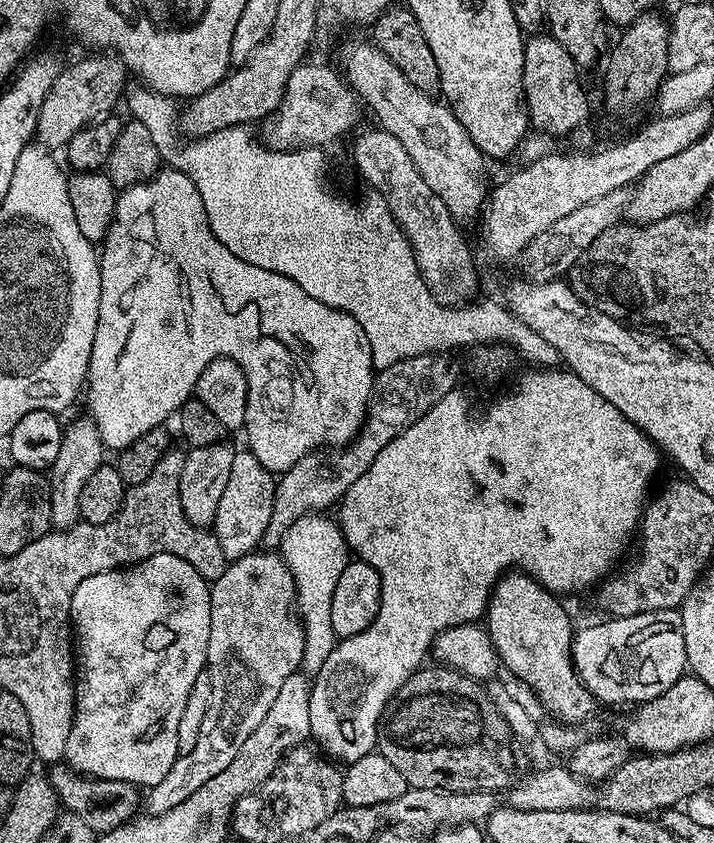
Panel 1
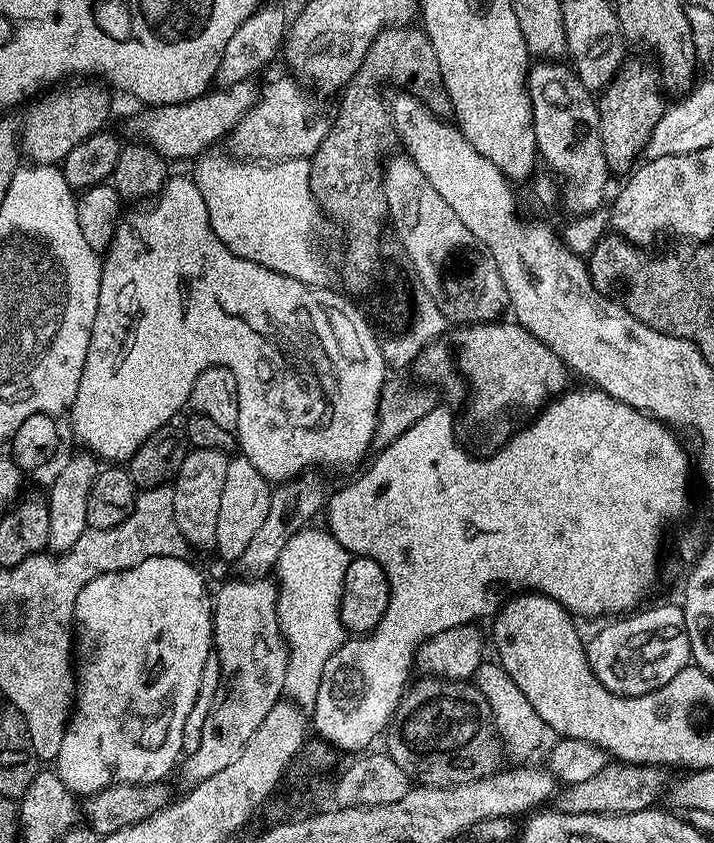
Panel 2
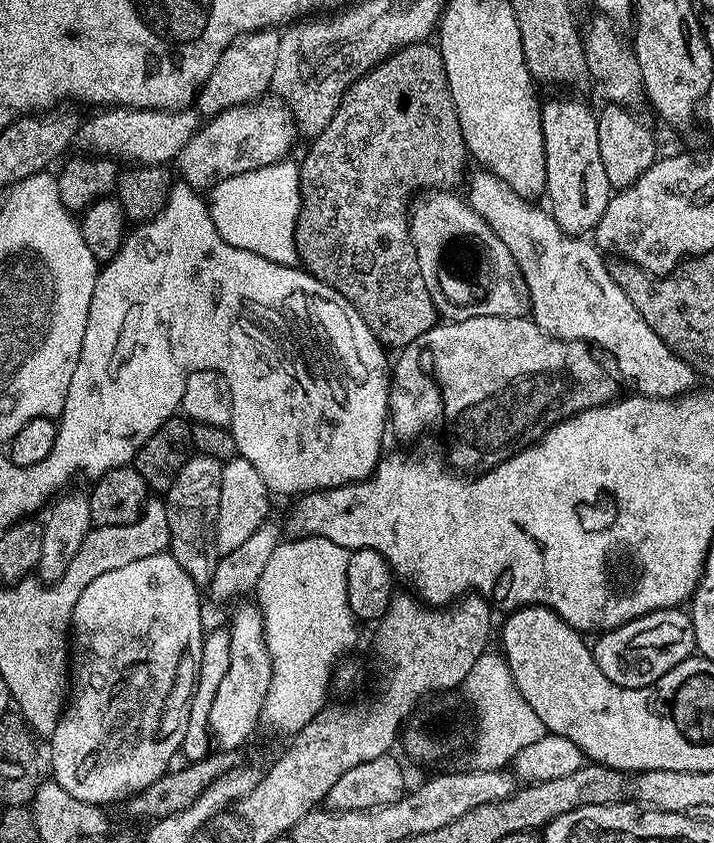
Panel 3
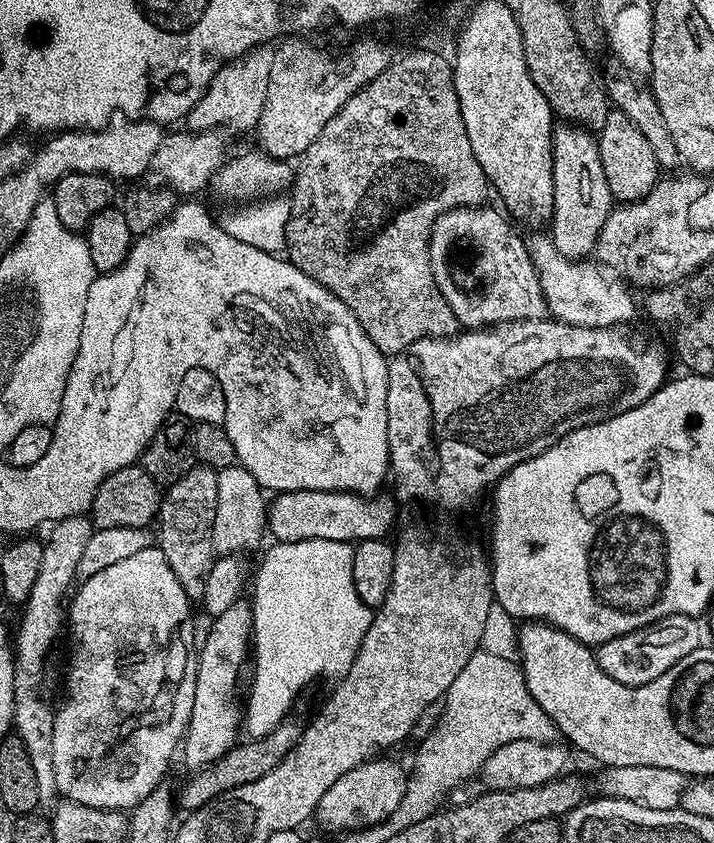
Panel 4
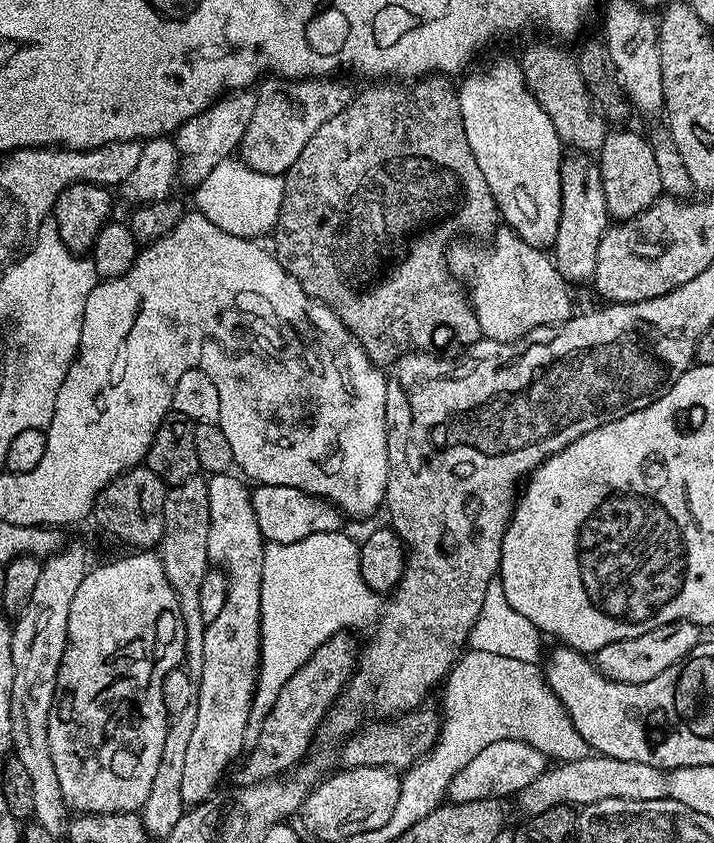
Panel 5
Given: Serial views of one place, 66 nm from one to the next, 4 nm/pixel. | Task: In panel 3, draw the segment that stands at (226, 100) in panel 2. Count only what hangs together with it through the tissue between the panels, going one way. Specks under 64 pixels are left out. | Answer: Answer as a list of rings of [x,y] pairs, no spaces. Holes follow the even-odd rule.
[[[108,106],[97,116],[92,116],[81,123],[76,131],[75,147],[81,153],[95,154],[100,158],[111,158],[128,166],[167,165],[180,153],[182,146],[190,142],[202,124],[201,117],[192,110],[163,112],[157,108],[126,108]]]

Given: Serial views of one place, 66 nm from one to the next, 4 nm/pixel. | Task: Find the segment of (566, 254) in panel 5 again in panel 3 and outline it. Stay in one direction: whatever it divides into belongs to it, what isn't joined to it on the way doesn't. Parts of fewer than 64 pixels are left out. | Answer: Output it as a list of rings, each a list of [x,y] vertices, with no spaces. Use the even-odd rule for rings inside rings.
[[[545,99],[540,109],[540,117],[542,138],[546,146],[546,196],[547,199],[552,199],[550,205],[552,217],[567,236],[583,237],[596,229],[602,214],[606,214],[608,200],[614,191],[612,184],[606,178],[606,169],[602,167],[602,154],[598,150],[597,113],[591,112],[580,100]]]

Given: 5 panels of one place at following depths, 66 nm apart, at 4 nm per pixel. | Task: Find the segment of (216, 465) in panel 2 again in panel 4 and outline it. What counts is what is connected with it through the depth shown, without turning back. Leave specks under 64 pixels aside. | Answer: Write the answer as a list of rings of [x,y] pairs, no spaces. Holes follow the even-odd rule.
[[[193,466],[178,482],[167,485],[160,502],[158,546],[174,570],[174,578],[182,582],[189,601],[203,601],[206,581],[218,555],[214,546],[214,510],[218,506],[217,469]]]

